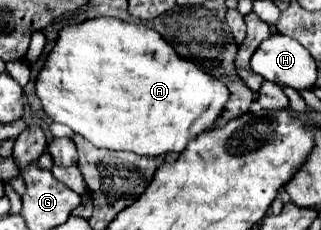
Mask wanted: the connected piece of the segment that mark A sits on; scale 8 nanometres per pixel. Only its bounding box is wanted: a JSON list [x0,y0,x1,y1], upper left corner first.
[36,17,228,155]

